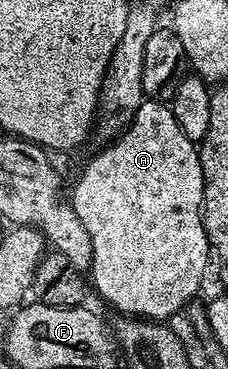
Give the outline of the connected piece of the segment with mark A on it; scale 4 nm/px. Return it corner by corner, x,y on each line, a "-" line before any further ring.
146,100
141,103
139,112
129,121
128,126
112,139
105,147
90,160
85,166
85,171
77,178
73,186
73,198
71,205
83,225
91,236
92,251
94,252
91,275
91,286
97,289
97,294
109,306
114,306
121,316
132,316
134,319
169,320
172,314
184,311
190,305
189,301
201,290
205,282
205,269
211,266
211,247
209,237
205,231
205,225
201,219
201,205
205,195
205,181
203,180
203,168
198,147
187,136
183,136
183,128
175,120
172,109
164,101

